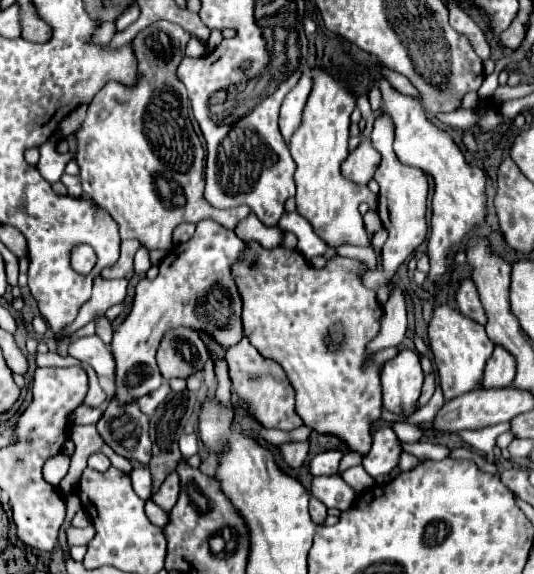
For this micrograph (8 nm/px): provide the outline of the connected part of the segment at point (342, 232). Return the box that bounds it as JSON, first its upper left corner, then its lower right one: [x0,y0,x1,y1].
[289,70,377,248]

